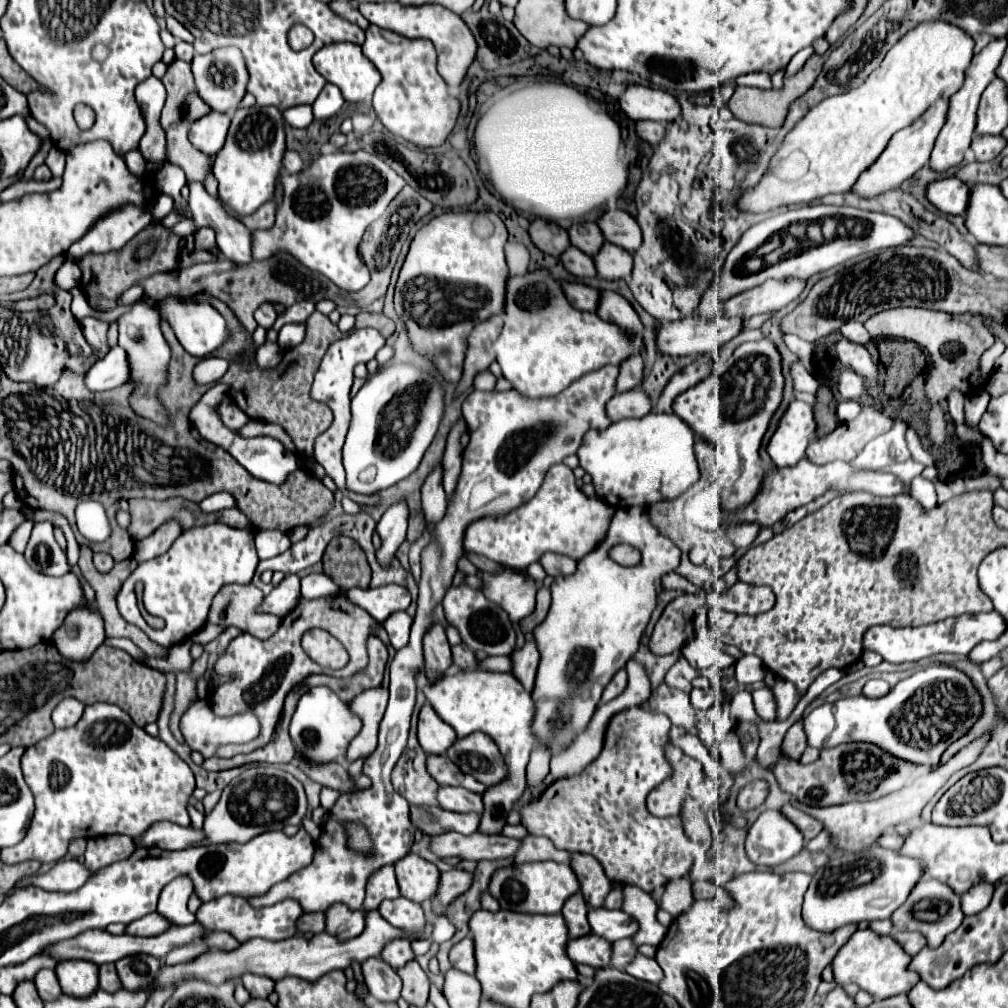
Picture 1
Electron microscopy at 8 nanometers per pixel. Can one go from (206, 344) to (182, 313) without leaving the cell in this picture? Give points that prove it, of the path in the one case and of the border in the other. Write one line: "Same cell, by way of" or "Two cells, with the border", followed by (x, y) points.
Same cell, by way of (209, 340)

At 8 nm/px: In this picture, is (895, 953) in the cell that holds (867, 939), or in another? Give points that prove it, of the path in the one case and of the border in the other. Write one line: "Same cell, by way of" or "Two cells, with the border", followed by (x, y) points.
Same cell, by way of (882, 946)

